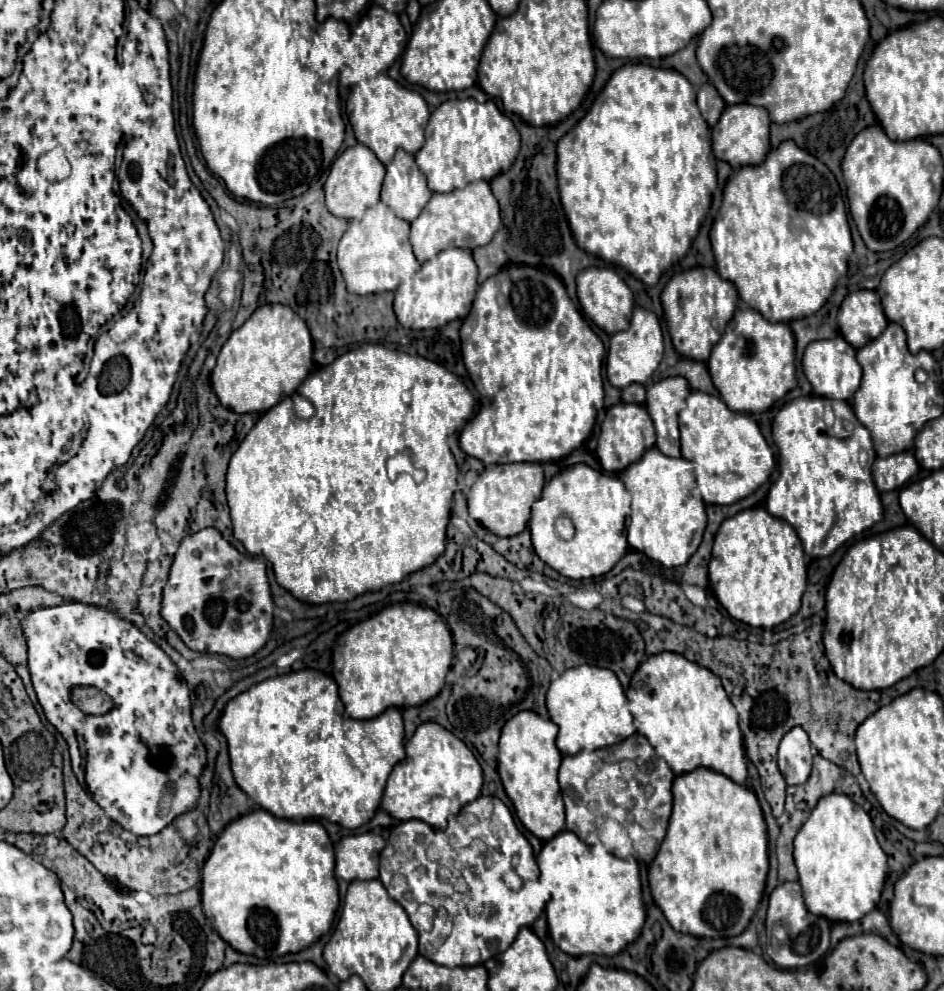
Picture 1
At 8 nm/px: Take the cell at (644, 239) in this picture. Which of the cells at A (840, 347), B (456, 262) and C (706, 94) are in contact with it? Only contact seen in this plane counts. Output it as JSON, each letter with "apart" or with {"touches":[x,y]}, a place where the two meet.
{"A":"apart","B":"apart","C":{"touches":[699,110]}}

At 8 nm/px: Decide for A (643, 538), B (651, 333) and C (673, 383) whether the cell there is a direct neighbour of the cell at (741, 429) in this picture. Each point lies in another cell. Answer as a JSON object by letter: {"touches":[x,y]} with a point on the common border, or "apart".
{"A":{"touches":[695,479]},"B":"apart","C":{"touches":[677,423]}}

